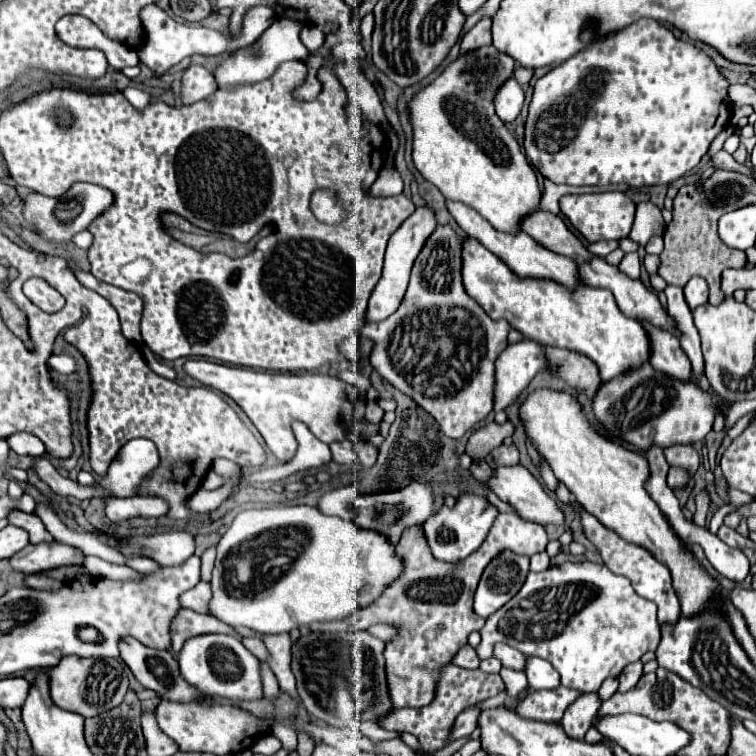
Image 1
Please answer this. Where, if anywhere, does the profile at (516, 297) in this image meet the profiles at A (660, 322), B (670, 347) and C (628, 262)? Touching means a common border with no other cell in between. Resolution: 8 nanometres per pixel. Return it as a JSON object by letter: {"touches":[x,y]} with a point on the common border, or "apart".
{"A":{"touches":[615,301]},"B":{"touches":[649,341]},"C":"apart"}

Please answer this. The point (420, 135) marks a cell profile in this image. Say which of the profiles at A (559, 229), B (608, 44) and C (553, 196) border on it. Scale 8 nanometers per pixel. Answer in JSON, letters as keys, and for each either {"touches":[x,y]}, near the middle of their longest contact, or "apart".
{"A":{"touches":[526,217]},"B":{"touches":[527,158]},"C":{"touches":[541,199]}}

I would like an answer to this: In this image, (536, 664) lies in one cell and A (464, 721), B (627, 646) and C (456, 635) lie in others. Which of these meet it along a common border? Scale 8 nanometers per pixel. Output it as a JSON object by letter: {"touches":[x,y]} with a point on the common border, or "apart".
{"A":"apart","B":{"touches":[549,663]},"C":"apart"}

